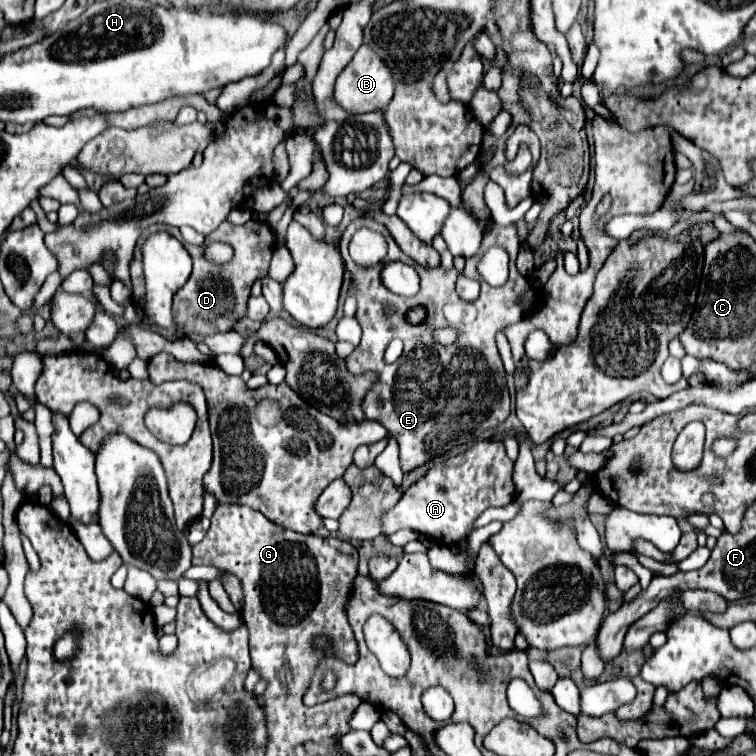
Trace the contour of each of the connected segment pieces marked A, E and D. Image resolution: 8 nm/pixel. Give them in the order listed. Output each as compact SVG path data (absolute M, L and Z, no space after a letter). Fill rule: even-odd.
M484 440L476 442L466 452L448 458L440 466L434 466L420 482L406 490L406 496L386 512L382 524L384 534L394 534L400 528L410 528L418 534L430 536L432 540L454 546L462 536L472 530L472 522L490 506L506 506L514 500L516 488L512 482L514 462L508 460L504 442Z
M360 220L360 226L378 230L378 232L382 232L386 236L388 256L386 256L386 260L382 264L378 264L374 268L360 268L358 264L352 262L352 258L348 254L348 242L350 242L350 236L354 234L352 232L354 228L346 230L346 236L340 242L340 252L342 252L342 258L344 258L346 270L350 272L352 284L354 284L356 320L362 326L362 340L352 350L352 354L346 358L346 364L348 364L348 372L352 372L352 374L364 374L364 372L376 372L378 374L376 384L364 396L364 406L362 408L364 408L364 412L376 412L376 408L380 408L378 410L378 418L384 424L384 428L388 430L388 434L392 438L396 438L396 442L400 446L402 472L408 474L408 472L416 470L418 466L426 464L428 460L432 460L436 456L442 456L442 454L446 454L448 450L452 450L452 448L456 448L460 444L466 444L470 440L478 440L486 430L496 428L500 422L504 422L508 418L508 414L510 414L510 396L508 396L508 388L506 388L506 372L504 372L504 366L502 366L502 360L500 360L500 354L498 354L498 348L496 348L496 332L500 332L504 326L508 326L508 324L512 324L516 320L522 320L522 316L532 310L532 306L534 306L532 304L532 286L530 286L530 280L526 276L520 276L520 272L516 270L516 264L514 264L518 248L520 248L520 242L518 242L514 226L500 228L500 226L494 224L492 232L484 234L484 240L482 240L482 246L486 246L486 250L490 246L494 246L496 240L502 240L502 248L510 256L510 278L508 278L508 282L504 286L492 288L492 286L488 286L480 278L480 274L476 270L476 264L478 264L480 256L470 258L466 262L466 276L476 276L480 280L480 284L482 284L482 292L480 292L476 302L464 302L462 298L456 296L454 282L456 282L458 272L454 268L452 270L444 270L442 266L438 266L438 268L424 268L424 266L408 260L408 256L398 248L398 244L392 240L392 236L388 234L388 230L382 224ZM394 260L400 260L400 262L410 264L410 266L416 268L416 272L420 276L420 292L416 296L406 298L406 296L392 294L382 284L380 270L382 270L382 266L386 262L394 262ZM386 306L396 306L396 312L392 316L386 314ZM414 306L424 306L428 310L428 316L426 316L426 320L420 326L410 326L404 320L404 314L410 308L414 308ZM440 326L456 326L456 328L460 328L462 330L460 340L454 346L450 346L450 348L436 346L434 340L432 340L432 330L440 328ZM392 338L400 338L404 342L404 354L394 364L386 364L384 362L384 350L386 350L386 346L390 344Z
M248 220L242 226L234 226L230 222L222 222L218 230L214 230L204 246L192 246L186 244L186 250L192 256L192 274L190 280L176 292L174 300L174 316L176 316L176 328L182 336L188 334L200 334L210 336L216 332L228 332L234 330L240 318L244 318L246 304L250 298L250 288L254 280L268 274L270 258L272 258L272 246L270 240L266 240L266 234L262 230L262 222ZM212 242L224 242L234 250L234 256L224 266L210 266L210 262L204 258L204 250Z

